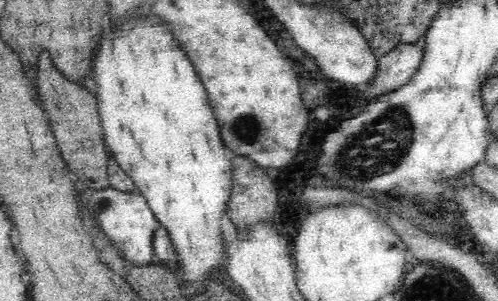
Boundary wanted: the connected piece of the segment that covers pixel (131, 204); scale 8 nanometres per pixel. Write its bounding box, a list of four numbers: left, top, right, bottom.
[89,186,161,264]

